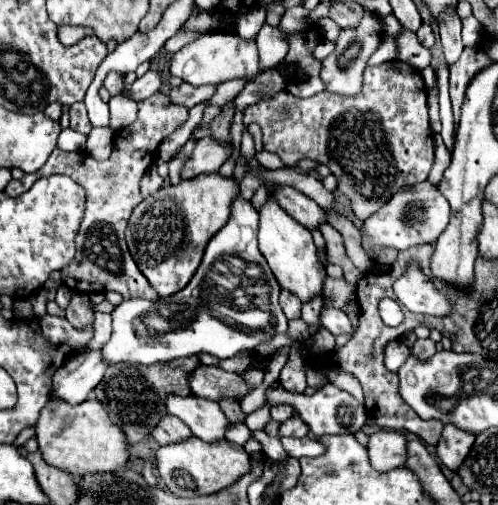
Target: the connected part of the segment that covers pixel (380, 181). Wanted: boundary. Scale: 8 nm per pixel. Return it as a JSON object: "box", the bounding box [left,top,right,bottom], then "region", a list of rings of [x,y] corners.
{"box":[244,60,434,220],"region":[[[396,60],[384,62],[380,66],[368,66],[364,74],[364,88],[358,96],[346,98],[320,92],[310,98],[296,98],[282,90],[272,98],[248,106],[244,110],[244,124],[250,122],[256,122],[262,128],[264,150],[278,154],[284,166],[292,168],[302,158],[326,164],[338,178],[338,190],[350,198],[358,220],[366,220],[370,214],[374,214],[398,188],[424,182],[434,163],[434,140],[428,124],[426,84],[418,70]]]}

